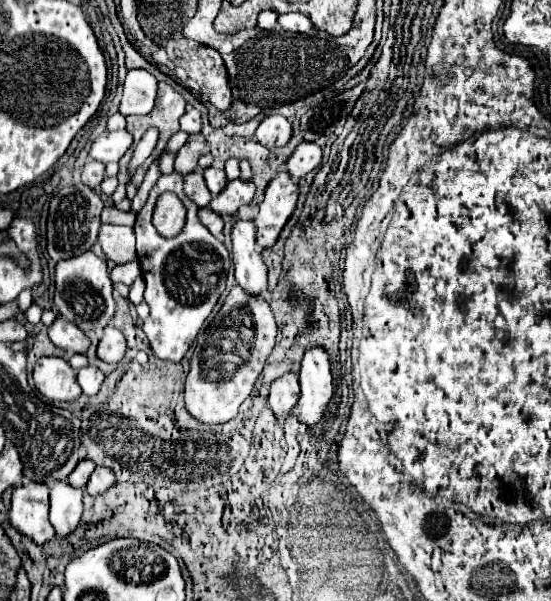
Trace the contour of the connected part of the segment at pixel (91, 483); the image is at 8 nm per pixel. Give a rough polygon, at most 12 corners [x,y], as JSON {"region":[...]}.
{"region":[[97,467],[85,491],[103,495],[117,483],[113,469]]}

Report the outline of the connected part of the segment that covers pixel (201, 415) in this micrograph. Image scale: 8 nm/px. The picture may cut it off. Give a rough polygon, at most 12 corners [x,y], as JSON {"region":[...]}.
{"region":[[235,285],[197,337],[185,409],[231,421],[277,325]]}

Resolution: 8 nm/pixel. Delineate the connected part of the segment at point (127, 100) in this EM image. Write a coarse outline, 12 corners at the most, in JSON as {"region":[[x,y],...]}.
{"region":[[145,69],[127,71],[119,113],[147,115],[157,79]]}

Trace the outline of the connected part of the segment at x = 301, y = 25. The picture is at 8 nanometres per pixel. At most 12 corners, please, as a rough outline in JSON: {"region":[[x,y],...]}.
{"region":[[303,13],[279,15],[279,27],[305,33],[315,25]]}

